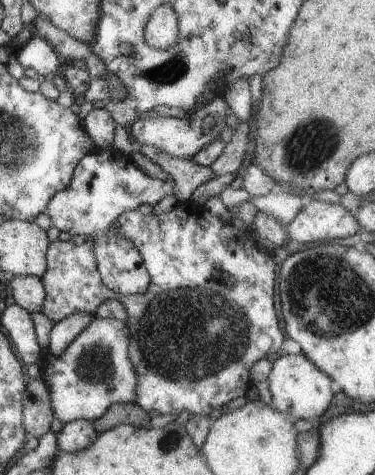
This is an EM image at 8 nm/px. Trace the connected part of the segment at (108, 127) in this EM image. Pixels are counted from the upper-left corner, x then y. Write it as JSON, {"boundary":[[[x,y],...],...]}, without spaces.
{"boundary":[[[95,105],[82,119],[82,123],[95,149],[112,149],[117,124],[106,108]]]}

